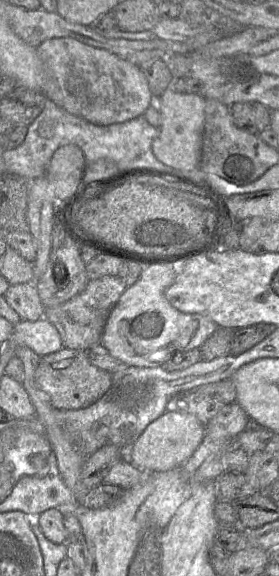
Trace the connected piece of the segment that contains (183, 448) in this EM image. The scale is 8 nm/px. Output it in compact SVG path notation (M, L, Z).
M165 411L151 422L139 439L126 449L123 461L130 461L143 474L181 467L196 451L206 434L206 425L196 416L177 411Z

